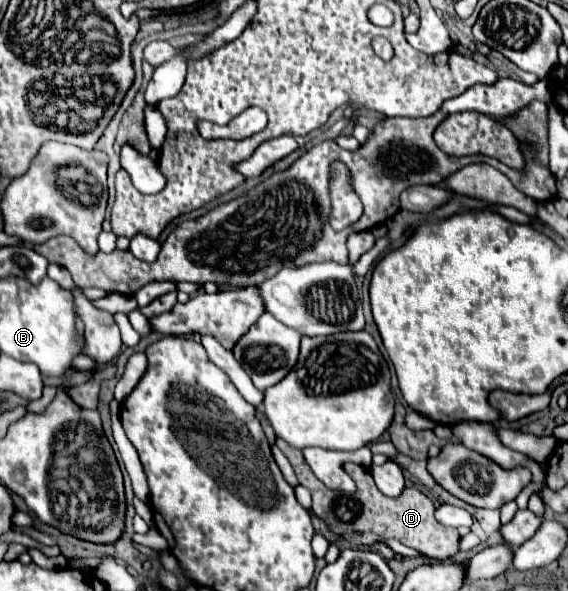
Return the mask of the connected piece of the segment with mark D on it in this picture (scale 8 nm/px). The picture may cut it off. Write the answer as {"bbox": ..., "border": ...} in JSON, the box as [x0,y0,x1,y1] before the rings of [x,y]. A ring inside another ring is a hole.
{"bbox":[277,439,459,561],"border":[[[277,439],[277,447],[285,453],[289,463],[293,465],[299,483],[311,491],[313,513],[317,517],[321,517],[333,533],[343,535],[343,533],[351,533],[351,531],[371,531],[383,539],[397,539],[401,543],[405,543],[407,547],[413,547],[413,549],[429,555],[431,559],[439,559],[439,561],[445,561],[459,551],[457,529],[445,527],[435,519],[433,501],[427,495],[423,495],[419,489],[409,487],[403,491],[403,495],[399,499],[387,499],[375,487],[375,481],[369,475],[369,471],[365,467],[353,463],[353,465],[349,465],[349,475],[353,477],[357,491],[353,491],[353,493],[331,491],[331,489],[323,487],[323,483],[319,483],[319,479],[313,475],[313,471],[309,469],[309,465],[303,459],[303,453],[299,449],[287,445],[283,439]]]}

